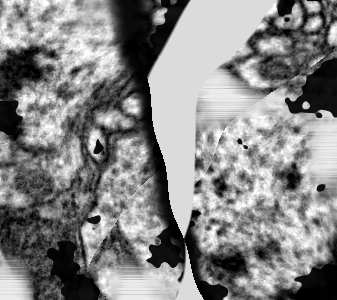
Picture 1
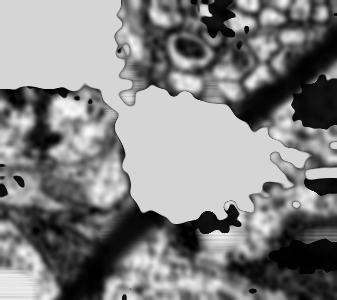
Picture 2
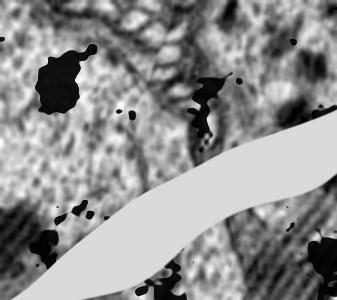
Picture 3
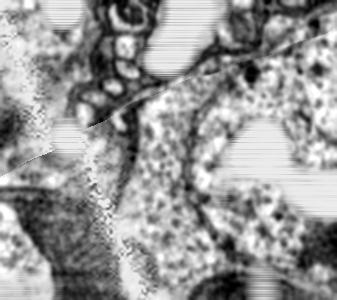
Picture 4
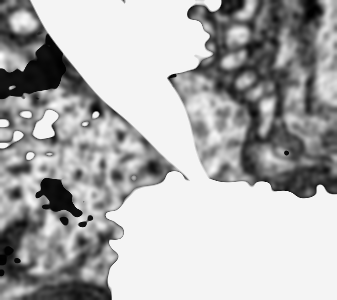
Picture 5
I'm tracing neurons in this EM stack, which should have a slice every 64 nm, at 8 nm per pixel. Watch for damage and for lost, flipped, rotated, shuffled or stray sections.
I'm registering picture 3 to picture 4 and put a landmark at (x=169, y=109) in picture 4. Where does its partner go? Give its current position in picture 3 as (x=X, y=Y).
(x=154, y=114)

